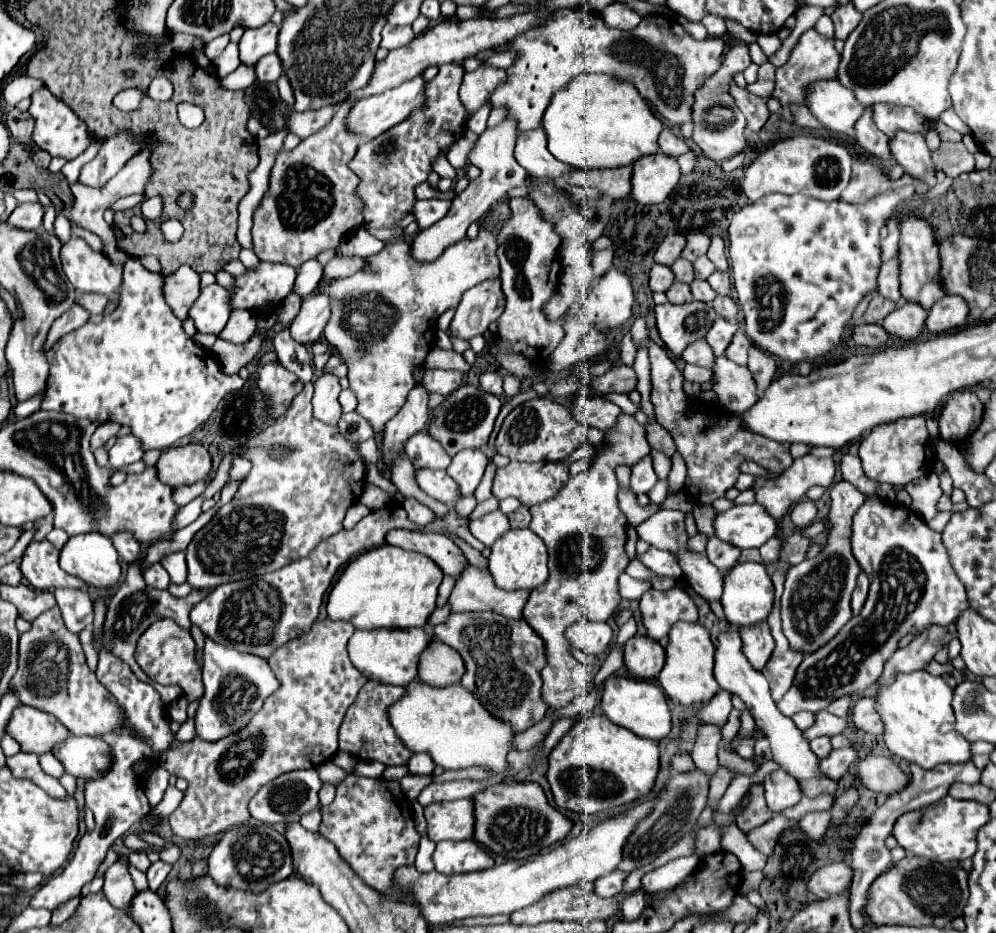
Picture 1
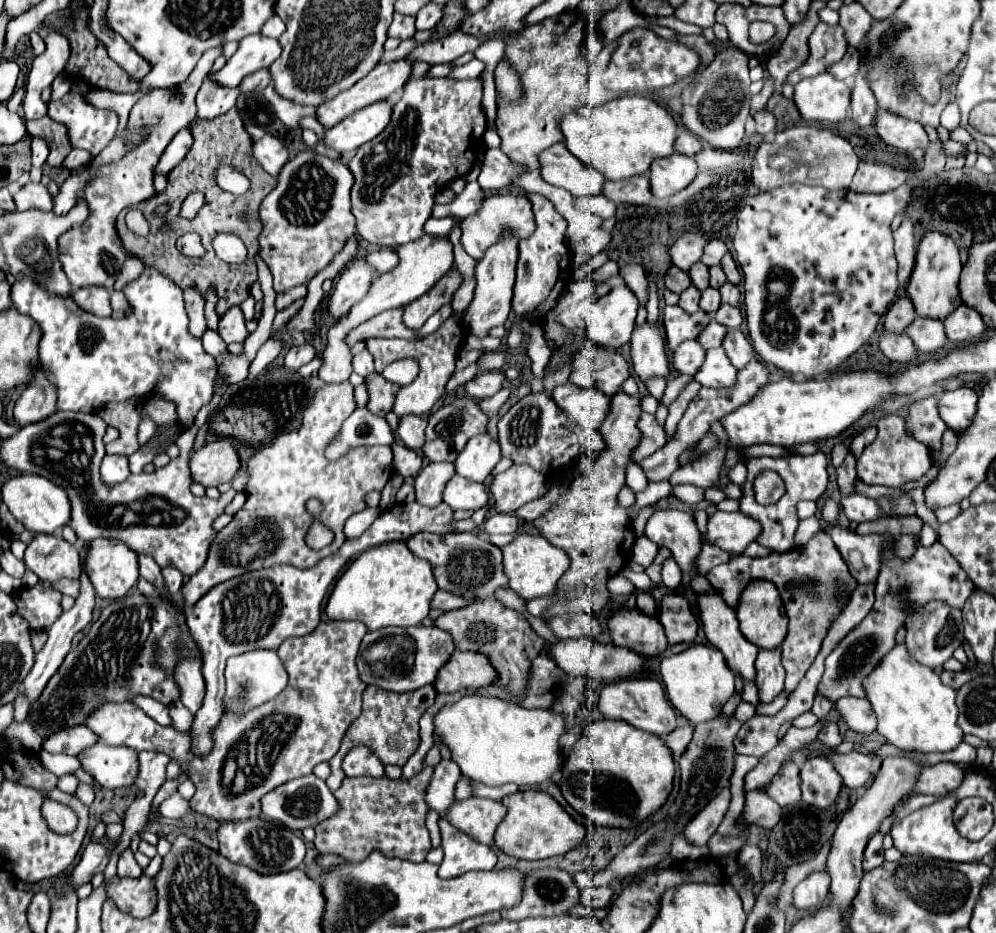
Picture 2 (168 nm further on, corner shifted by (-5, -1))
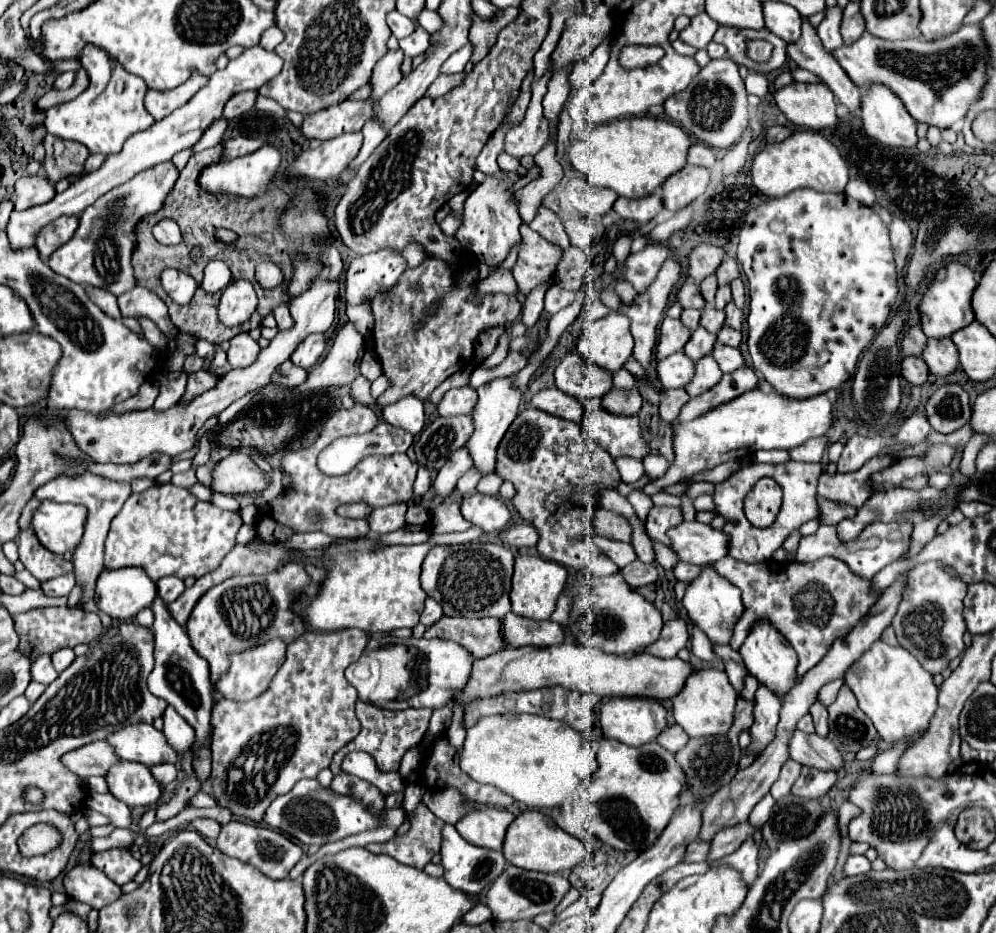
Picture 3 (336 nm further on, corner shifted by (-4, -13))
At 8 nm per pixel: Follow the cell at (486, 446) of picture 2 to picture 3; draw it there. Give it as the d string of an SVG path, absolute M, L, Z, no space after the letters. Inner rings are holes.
M506 377L506 379L496 379L492 383L486 383L482 387L476 389L478 391L478 405L472 413L472 419L474 419L474 433L472 437L468 439L466 443L466 449L474 461L474 469L478 469L484 477L494 473L496 471L496 451L498 451L498 443L502 441L508 425L512 423L512 419L516 417L518 413L518 405L520 405L520 391L516 391L512 387L512 379Z

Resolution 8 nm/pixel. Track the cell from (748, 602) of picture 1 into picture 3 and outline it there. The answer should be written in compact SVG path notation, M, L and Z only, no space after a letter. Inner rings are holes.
M762 617L752 623L752 629L740 647L740 655L748 673L772 691L784 695L796 683L796 651L792 651L790 643L784 639L784 635L780 635L780 631L776 631L776 627L768 619Z

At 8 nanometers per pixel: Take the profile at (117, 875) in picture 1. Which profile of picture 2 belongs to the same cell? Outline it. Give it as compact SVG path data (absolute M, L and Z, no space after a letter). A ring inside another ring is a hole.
M125 849L125 851L119 855L117 875L119 875L119 877L139 877L139 875L141 875L141 867L137 865L131 849Z

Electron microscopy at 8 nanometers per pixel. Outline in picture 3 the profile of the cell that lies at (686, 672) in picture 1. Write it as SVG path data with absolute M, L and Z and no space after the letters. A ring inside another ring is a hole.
M718 669L692 671L682 691L672 697L674 719L690 737L708 737L728 731L732 725L732 711L736 705L736 691L732 689L728 675Z

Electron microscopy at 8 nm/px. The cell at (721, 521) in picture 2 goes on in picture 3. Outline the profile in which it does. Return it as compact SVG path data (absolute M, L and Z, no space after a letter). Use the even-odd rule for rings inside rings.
M682 521L668 531L668 537L672 539L672 551L678 559L692 565L712 565L728 555L730 535L700 521Z

